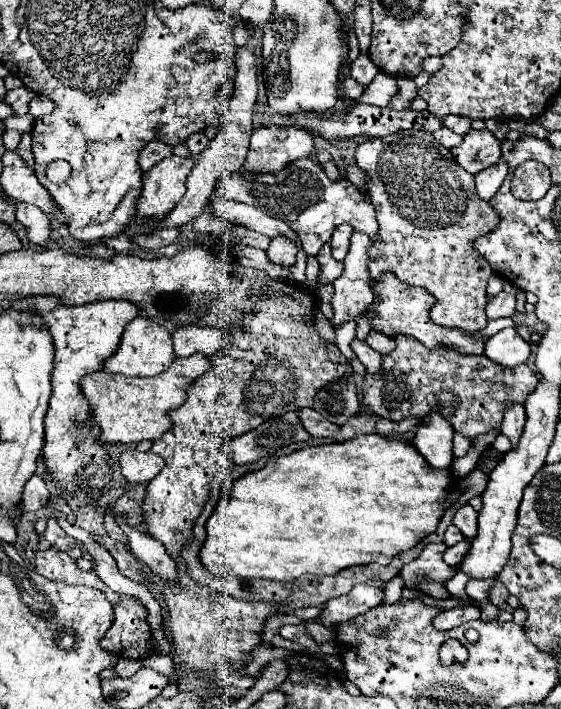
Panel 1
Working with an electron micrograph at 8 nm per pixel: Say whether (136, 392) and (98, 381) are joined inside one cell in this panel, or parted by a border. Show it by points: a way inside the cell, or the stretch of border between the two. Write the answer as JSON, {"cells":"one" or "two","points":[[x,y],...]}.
{"cells":"one","points":[[117,386]]}

